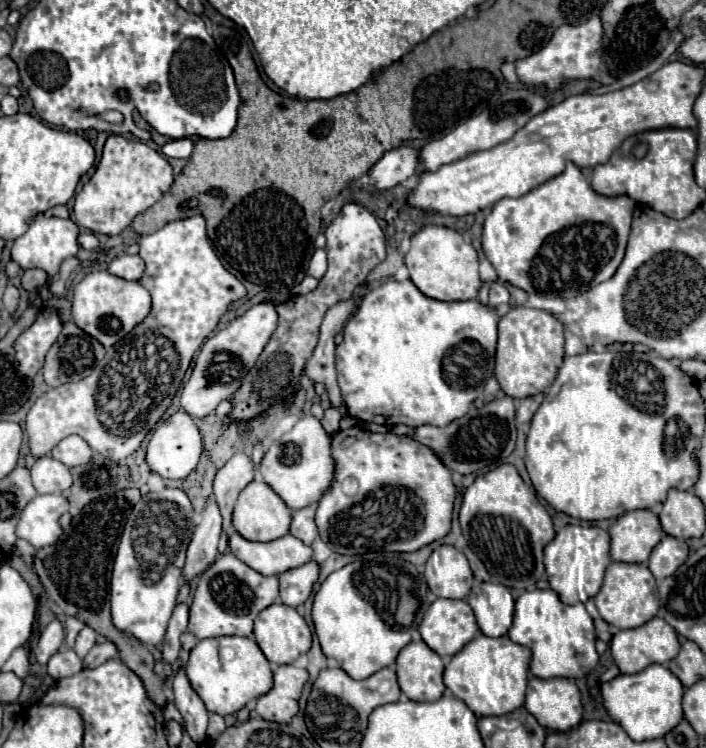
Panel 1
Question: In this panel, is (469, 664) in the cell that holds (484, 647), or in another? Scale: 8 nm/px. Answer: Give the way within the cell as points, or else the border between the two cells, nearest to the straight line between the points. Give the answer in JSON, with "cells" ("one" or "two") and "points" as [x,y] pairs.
{"cells":"one","points":[[476,656]]}

